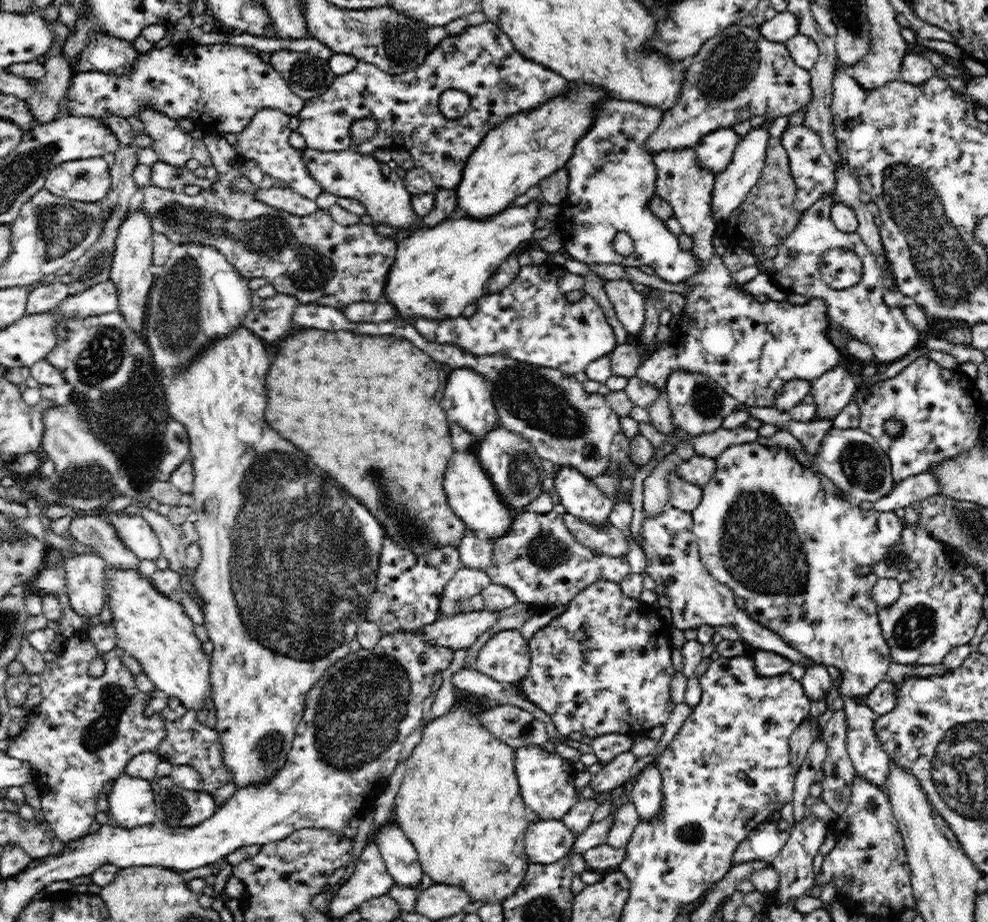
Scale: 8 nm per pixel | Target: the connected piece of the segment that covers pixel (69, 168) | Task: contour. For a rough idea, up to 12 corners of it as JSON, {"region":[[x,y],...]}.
{"region":[[110,159],[72,160],[45,178],[48,192],[101,202],[111,190]]}

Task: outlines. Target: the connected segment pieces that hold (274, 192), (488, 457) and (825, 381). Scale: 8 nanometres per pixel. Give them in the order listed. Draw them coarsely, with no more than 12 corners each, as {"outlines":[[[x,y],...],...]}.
{"outlines":[[[286,186],[260,188],[255,198],[268,206],[308,216],[319,209]],[[499,424],[476,456],[508,508],[540,496],[543,458]],[[840,365],[811,383],[817,418],[832,421],[857,385]]]}

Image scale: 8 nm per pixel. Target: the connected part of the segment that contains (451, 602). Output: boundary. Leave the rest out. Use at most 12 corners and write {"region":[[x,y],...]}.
{"region":[[461,567],[443,590],[438,620],[491,585],[487,572]]}

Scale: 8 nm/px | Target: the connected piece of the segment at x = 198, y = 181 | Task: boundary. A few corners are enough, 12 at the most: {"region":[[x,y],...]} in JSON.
{"region":[[157,161],[151,184],[165,189],[188,185],[210,190],[212,181],[187,167]]}

